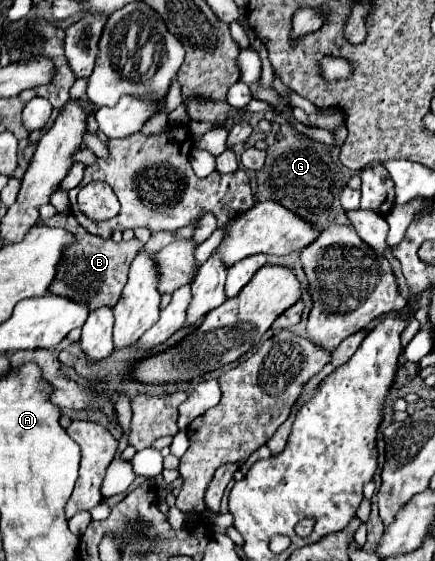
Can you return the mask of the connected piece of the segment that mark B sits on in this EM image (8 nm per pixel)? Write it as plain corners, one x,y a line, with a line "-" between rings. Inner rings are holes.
57,213
55,217
51,217
47,221
39,221
39,223
49,225
49,227
63,227
63,229
71,231
73,235
77,235
75,247
69,247
63,253
63,263
59,265
57,279
51,285
49,293
67,295
69,299
79,299
83,303
89,301
91,309
103,307
103,305
113,307
119,301
123,285
127,283
129,265
131,265
133,257
143,249
143,243
139,239
131,239
131,241
123,239
121,243
115,243
113,239
103,239
101,235
93,235
87,229
83,229
71,213

